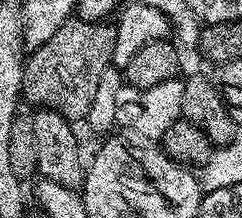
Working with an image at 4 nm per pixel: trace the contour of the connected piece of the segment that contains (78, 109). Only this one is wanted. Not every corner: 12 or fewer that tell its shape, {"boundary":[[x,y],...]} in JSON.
{"boundary":[[70,18],[32,49],[24,103],[84,121],[116,23]]}

